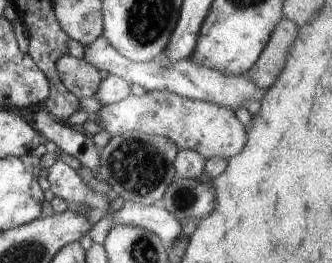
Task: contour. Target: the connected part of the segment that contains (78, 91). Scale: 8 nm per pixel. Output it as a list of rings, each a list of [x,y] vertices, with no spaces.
[[[61,55],[56,60],[56,71],[63,86],[78,99],[93,97],[100,85],[101,74],[85,59]]]

